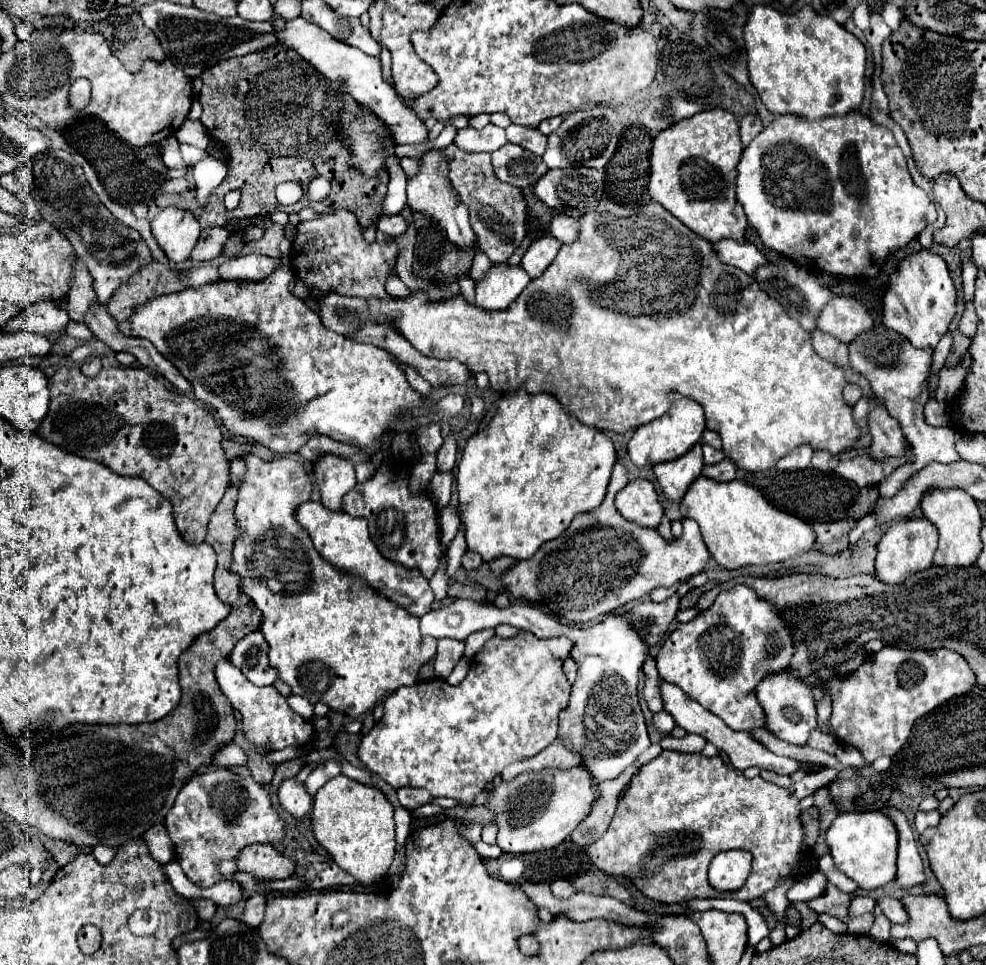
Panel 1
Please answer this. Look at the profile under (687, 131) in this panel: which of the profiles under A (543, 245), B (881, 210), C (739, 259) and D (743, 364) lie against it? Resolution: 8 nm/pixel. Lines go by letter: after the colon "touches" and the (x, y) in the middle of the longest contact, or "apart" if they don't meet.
A: apart
B: touches (736, 192)
C: touches (727, 238)
D: touches (681, 221)

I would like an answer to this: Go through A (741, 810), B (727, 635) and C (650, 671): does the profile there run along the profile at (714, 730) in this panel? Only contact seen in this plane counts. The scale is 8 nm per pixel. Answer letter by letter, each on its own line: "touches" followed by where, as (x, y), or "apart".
A: touches (735, 768)
B: touches (704, 706)
C: touches (662, 695)

